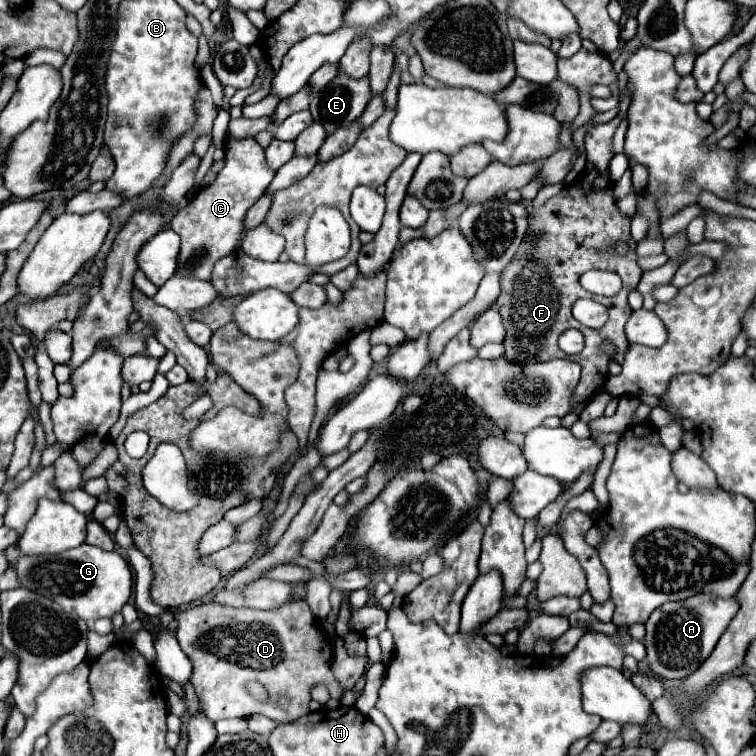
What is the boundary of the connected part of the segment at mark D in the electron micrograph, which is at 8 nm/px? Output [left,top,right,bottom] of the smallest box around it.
[174,602,342,724]

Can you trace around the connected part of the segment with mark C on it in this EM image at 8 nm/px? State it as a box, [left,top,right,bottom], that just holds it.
[170,132,274,280]

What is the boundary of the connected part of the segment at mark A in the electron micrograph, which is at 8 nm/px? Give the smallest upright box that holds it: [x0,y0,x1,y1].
[644,594,736,678]

